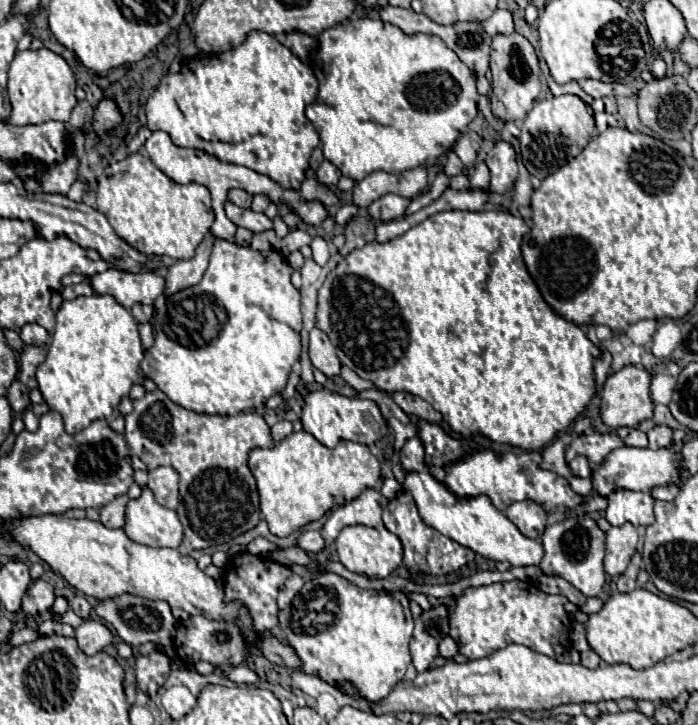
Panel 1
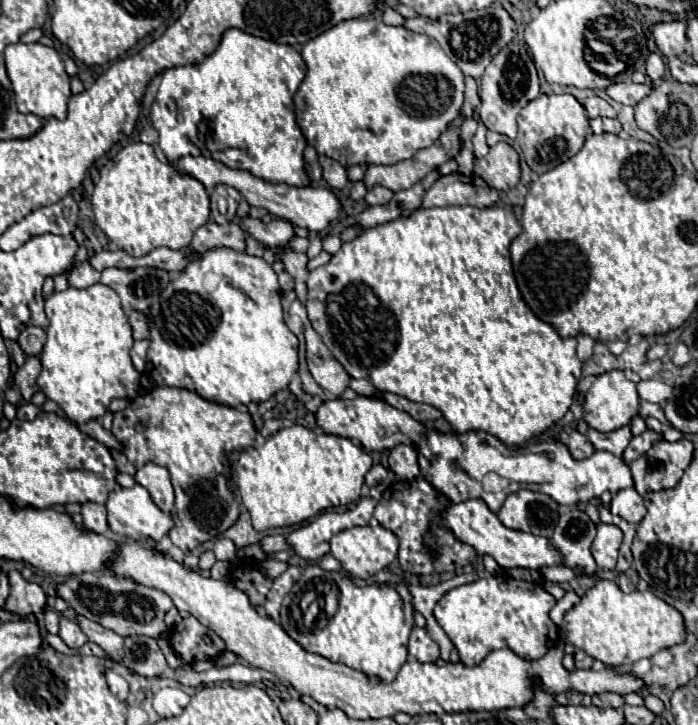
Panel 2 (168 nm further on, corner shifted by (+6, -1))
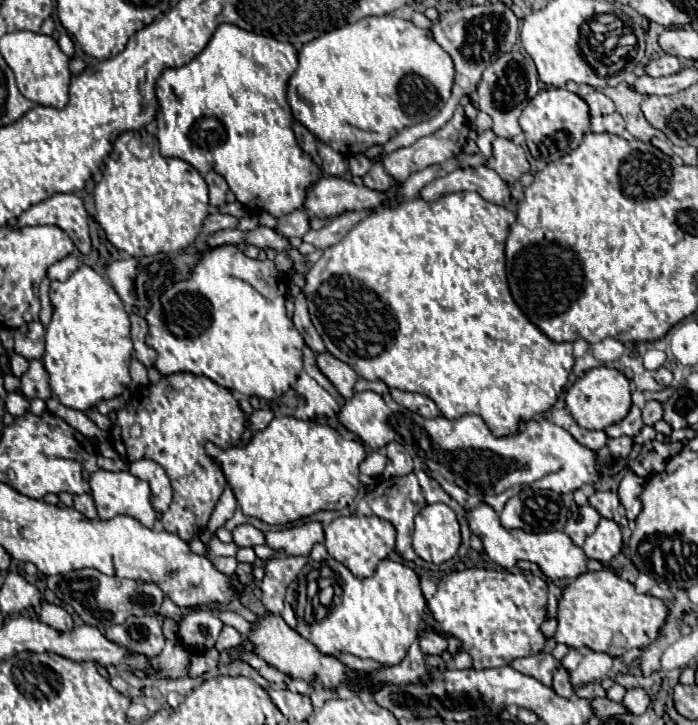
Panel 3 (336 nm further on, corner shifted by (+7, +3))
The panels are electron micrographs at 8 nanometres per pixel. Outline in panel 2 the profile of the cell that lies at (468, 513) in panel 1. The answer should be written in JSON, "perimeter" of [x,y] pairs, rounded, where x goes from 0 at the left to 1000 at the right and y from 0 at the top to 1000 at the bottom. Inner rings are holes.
{"perimeter":[[[672,688],[663,694],[649,694],[635,713],[629,713],[629,721],[638,724],[640,730],[649,732],[649,738],[669,752],[678,752],[683,766],[703,766],[718,782],[732,785],[732,782],[752,782],[752,785],[772,785],[772,782],[795,782],[807,779],[804,763],[789,752],[787,743],[781,741],[766,741],[761,735],[726,730],[712,710],[695,697],[692,688]]]}

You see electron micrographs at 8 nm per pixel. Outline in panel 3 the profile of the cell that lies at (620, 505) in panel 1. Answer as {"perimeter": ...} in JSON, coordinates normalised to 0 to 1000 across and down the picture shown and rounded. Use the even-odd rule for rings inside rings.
{"perimeter":[[[897,650],[894,652],[894,661],[888,663],[888,672],[885,672],[885,686],[888,686],[888,694],[894,697],[897,702],[897,713],[900,719],[905,721],[914,708],[920,705],[920,691],[917,691],[917,680],[923,674],[923,661],[911,658],[905,650]]]}

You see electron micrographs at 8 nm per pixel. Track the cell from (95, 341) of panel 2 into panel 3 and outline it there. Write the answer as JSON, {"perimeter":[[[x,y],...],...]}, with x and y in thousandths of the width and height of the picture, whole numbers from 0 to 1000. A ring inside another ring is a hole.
{"perimeter":[[[117,366],[97,388],[74,388],[72,418],[77,432],[66,457],[66,487],[60,492],[60,501],[72,517],[72,537],[83,548],[83,553],[100,564],[126,567],[140,561],[146,553],[169,548],[178,537],[183,537],[183,498],[192,484],[186,470],[186,440],[160,393],[155,393],[149,382],[140,379],[132,368]]]}

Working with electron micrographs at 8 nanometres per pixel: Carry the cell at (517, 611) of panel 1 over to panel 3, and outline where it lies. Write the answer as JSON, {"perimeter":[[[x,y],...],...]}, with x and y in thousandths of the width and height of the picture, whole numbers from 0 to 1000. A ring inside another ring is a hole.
{"perimeter":[[[665,785],[639,793],[613,837],[630,865],[662,884],[662,898],[676,906],[679,923],[722,920],[742,906],[759,906],[779,895],[782,879],[774,862],[782,857],[785,807],[762,790],[702,785]]]}

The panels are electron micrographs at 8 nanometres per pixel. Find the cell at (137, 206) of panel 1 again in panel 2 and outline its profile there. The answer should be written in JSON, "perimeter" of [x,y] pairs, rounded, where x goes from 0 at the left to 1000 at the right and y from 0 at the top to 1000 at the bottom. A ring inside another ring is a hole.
{"perimeter":[[[211,197],[176,203],[148,233],[130,272],[136,308],[170,343],[205,354],[225,341],[268,343],[279,319],[299,302],[299,269],[288,250],[225,219]]]}

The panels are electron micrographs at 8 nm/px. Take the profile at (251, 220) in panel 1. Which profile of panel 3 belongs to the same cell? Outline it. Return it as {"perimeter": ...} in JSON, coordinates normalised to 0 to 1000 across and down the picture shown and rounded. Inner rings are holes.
{"perimeter":[[[424,288],[407,299],[398,302],[398,313],[395,319],[404,321],[407,327],[433,327],[441,319],[441,297],[433,288]]]}

